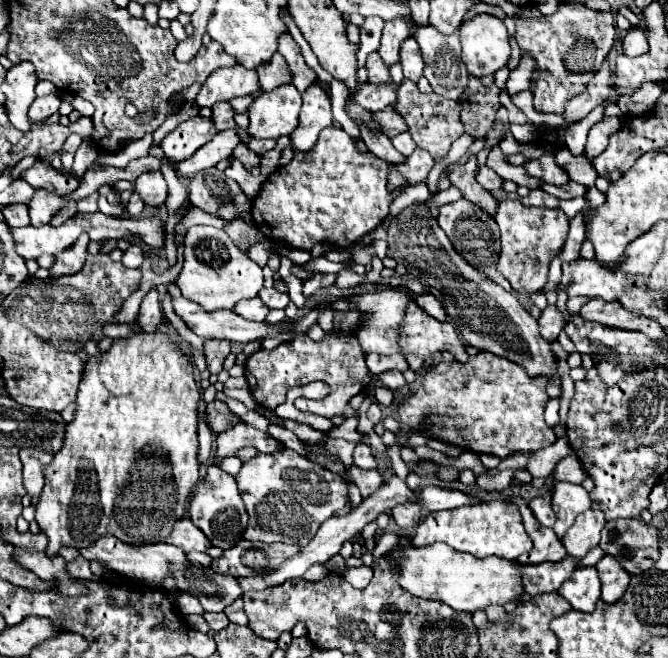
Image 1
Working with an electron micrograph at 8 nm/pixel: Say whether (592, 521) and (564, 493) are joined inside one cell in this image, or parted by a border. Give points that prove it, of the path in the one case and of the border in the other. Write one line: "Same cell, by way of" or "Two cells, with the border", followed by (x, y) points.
Two cells, with the border (560, 538), (563, 538), (567, 529), (573, 525), (577, 515), (591, 508)

